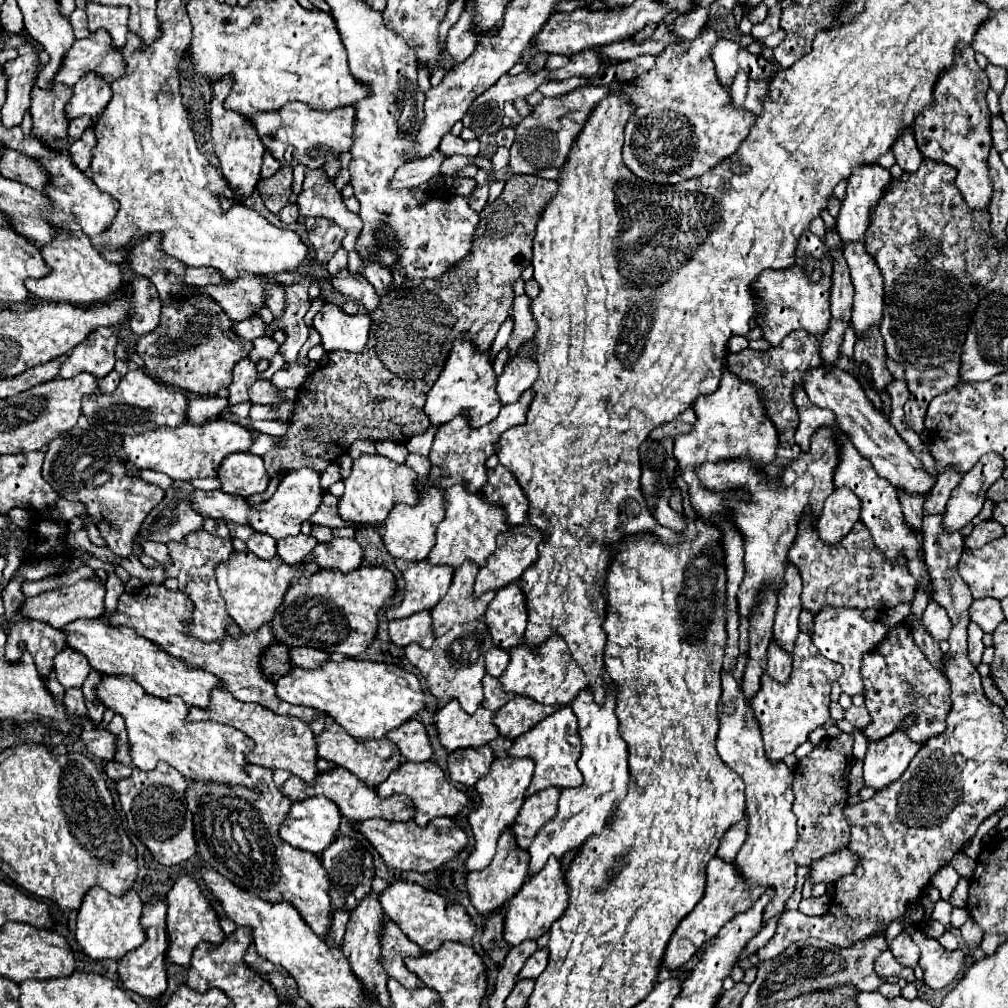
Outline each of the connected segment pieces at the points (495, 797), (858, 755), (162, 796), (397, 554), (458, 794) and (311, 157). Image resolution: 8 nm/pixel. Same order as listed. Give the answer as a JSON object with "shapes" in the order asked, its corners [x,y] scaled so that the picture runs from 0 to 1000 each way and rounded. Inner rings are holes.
{"shapes":[[[[503,750],[499,754],[489,754],[487,764],[473,776],[471,784],[475,786],[477,794],[475,794],[473,802],[467,804],[465,810],[463,810],[465,821],[471,829],[471,837],[465,845],[465,851],[461,853],[461,865],[463,867],[475,865],[475,863],[483,861],[483,857],[487,857],[497,825],[509,817],[511,810],[517,804],[517,798],[521,794],[521,784],[527,778],[527,770],[529,770],[529,754]]],[[[850,723],[845,726],[845,729],[847,731],[846,750],[849,753],[856,755],[861,740],[861,734],[854,727],[855,726]]],[[[114,708],[106,723],[116,733],[116,744],[112,754],[132,764],[128,772],[116,776],[116,788],[120,802],[126,810],[128,823],[148,841],[152,851],[162,859],[172,859],[189,851],[195,845],[195,837],[191,831],[191,808],[184,798],[186,774],[174,762],[168,762],[168,758],[156,758],[156,762],[148,766],[138,764],[128,748],[126,725],[121,710]]],[[[426,476],[422,478],[420,484],[416,484],[416,494],[414,502],[402,502],[394,500],[382,520],[378,522],[378,534],[384,544],[384,548],[390,554],[398,554],[402,558],[418,558],[424,554],[432,540],[432,526],[434,520],[441,514],[441,498],[439,498],[439,486],[430,482]]],[[[400,754],[398,762],[390,764],[386,768],[386,772],[372,782],[372,786],[378,792],[386,792],[390,788],[402,788],[410,796],[410,802],[412,802],[410,813],[414,819],[422,819],[428,812],[434,812],[434,810],[449,812],[459,802],[467,800],[467,792],[461,786],[449,782],[449,778],[445,778],[441,774],[439,764],[432,756],[404,756],[404,754]]],[[[287,101],[275,111],[257,111],[249,115],[247,121],[259,135],[263,149],[269,151],[279,165],[293,167],[301,163],[303,167],[318,167],[324,159],[332,159],[338,151],[344,151],[350,143],[350,121],[352,109],[338,105],[334,109],[311,109],[301,101]]]]}

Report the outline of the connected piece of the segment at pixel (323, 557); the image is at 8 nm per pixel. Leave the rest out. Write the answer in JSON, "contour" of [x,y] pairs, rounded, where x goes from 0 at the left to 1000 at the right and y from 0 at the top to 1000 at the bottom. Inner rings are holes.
{"contour":[[[330,534],[324,540],[314,540],[303,558],[311,558],[316,563],[336,563],[338,567],[346,567],[360,560],[360,546],[350,534]]]}

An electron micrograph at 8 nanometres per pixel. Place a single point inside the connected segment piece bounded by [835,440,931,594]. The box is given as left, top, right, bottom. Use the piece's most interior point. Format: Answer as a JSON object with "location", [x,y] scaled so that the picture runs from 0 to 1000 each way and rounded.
{"location":[874,508]}

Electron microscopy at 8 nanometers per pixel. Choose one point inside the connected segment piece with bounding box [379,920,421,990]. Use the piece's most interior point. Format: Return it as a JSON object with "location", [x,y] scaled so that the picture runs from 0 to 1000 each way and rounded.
{"location":[391,938]}

